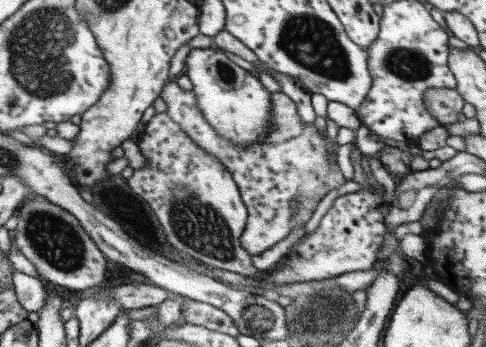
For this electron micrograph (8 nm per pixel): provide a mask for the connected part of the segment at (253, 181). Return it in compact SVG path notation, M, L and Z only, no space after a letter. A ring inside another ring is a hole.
M173 78L164 84L160 97L167 106L167 114L179 123L187 136L203 150L216 156L232 172L248 210L245 230L240 236L241 247L251 256L273 248L283 238L287 238L293 228L304 226L325 194L345 184L345 176L337 161L329 162L327 159L329 152L326 146L331 144L331 140L327 135L319 134L315 123L302 121L295 102L284 92L271 93L270 121L274 129L252 145L236 145L217 133L201 114L193 93L184 90ZM294 200L298 202L296 211L291 210Z

